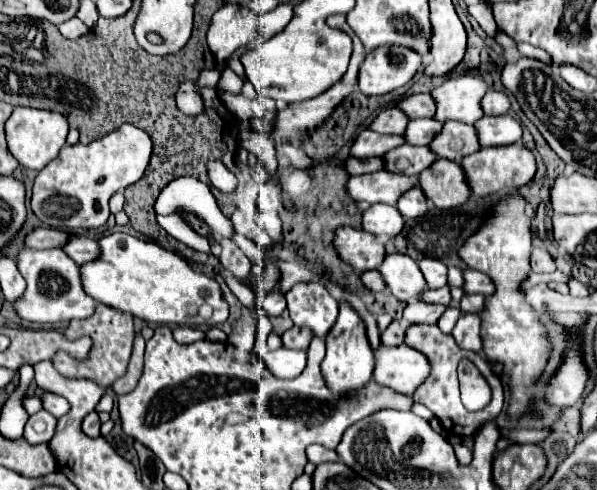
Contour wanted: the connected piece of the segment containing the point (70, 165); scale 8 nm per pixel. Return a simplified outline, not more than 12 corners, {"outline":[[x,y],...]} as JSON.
{"outline":[[128,123],[64,145],[30,207],[54,229],[102,227],[144,175],[152,141]]}

